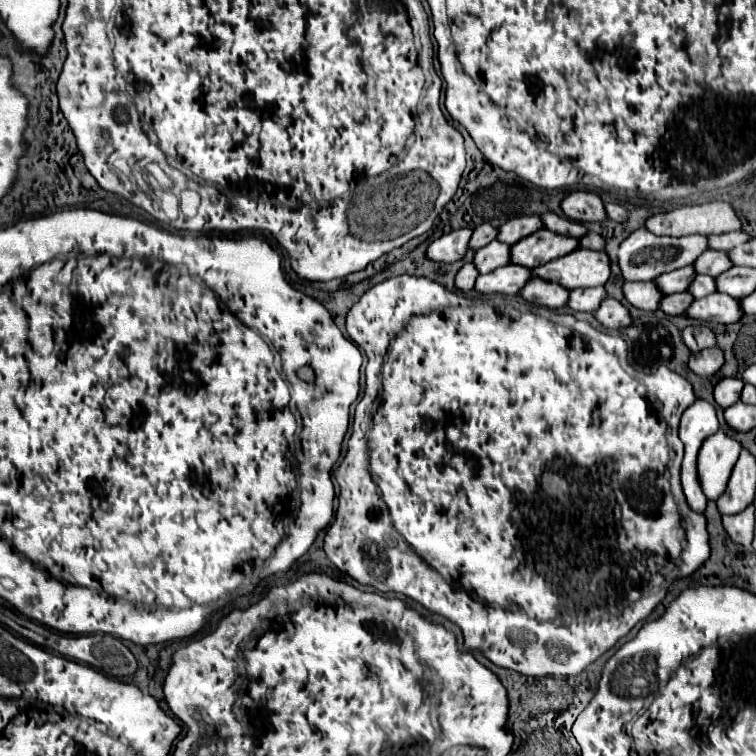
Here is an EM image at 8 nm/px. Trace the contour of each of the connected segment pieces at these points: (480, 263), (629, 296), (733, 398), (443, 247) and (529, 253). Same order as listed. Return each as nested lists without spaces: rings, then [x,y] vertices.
[[[494,240],[476,252],[474,264],[480,270],[480,274],[486,274],[500,266],[510,264],[510,246],[506,242]]]
[[[626,282],[624,284],[624,296],[626,300],[642,310],[658,310],[660,308],[660,298],[664,298],[654,282]]]
[[[722,378],[714,388],[714,398],[722,408],[728,408],[740,400],[740,390],[744,382],[740,378]]]
[[[460,228],[450,234],[444,234],[428,246],[426,256],[436,262],[458,262],[464,258],[470,238],[472,238],[472,228]]]
[[[542,228],[512,246],[512,262],[526,268],[536,268],[556,258],[562,258],[564,254],[570,254],[576,248],[578,248],[576,238],[552,234],[550,230]]]

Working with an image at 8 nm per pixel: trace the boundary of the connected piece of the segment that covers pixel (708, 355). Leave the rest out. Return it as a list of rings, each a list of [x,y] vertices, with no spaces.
[[[718,346],[706,348],[702,352],[692,354],[688,366],[692,372],[696,372],[700,376],[712,376],[724,366],[724,352]]]

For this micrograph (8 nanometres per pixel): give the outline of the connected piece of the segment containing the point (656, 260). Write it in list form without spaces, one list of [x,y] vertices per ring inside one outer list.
[[[638,228],[634,230],[622,244],[618,252],[618,262],[622,268],[624,280],[654,280],[664,272],[672,272],[678,268],[684,268],[688,264],[694,264],[696,258],[708,248],[706,236],[656,236],[650,230]]]

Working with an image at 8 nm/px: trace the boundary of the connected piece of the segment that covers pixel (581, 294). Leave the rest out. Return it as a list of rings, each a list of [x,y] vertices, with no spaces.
[[[596,286],[596,288],[584,288],[584,290],[572,290],[568,306],[572,310],[582,310],[582,312],[596,312],[596,306],[606,298],[606,288]]]

